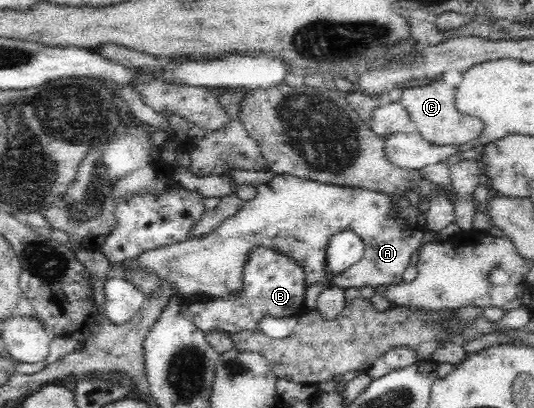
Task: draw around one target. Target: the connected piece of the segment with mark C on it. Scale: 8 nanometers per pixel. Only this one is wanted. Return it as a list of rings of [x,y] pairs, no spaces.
[[[438,80],[430,85],[402,89],[399,102],[410,117],[411,128],[419,131],[419,135],[431,144],[458,147],[460,144],[480,140],[483,121],[458,112],[455,100],[455,86]]]

